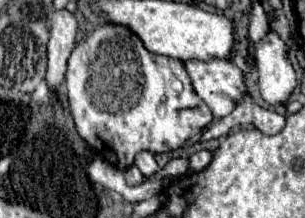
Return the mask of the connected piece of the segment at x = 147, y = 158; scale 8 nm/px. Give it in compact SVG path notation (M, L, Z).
M146 150L136 154L134 164L140 168L140 172L142 172L144 176L152 176L152 174L158 170L158 164L156 164L156 160L154 160L154 154L152 154L152 152L146 152Z

